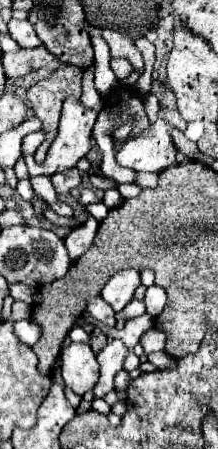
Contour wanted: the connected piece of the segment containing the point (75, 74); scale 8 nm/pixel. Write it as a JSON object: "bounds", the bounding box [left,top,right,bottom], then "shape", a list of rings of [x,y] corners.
{"bounds":[28,66,80,164],"shape":[[[60,66],[50,78],[36,82],[28,88],[28,100],[34,114],[42,122],[42,130],[46,132],[46,139],[36,150],[36,162],[42,164],[46,158],[48,146],[52,143],[58,132],[60,110],[66,96],[80,98],[80,68],[76,66]]]}

